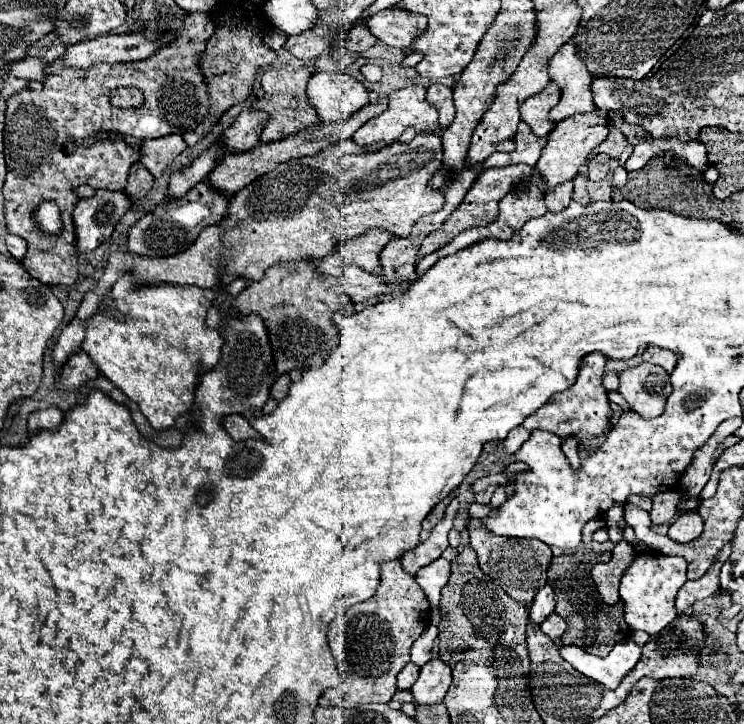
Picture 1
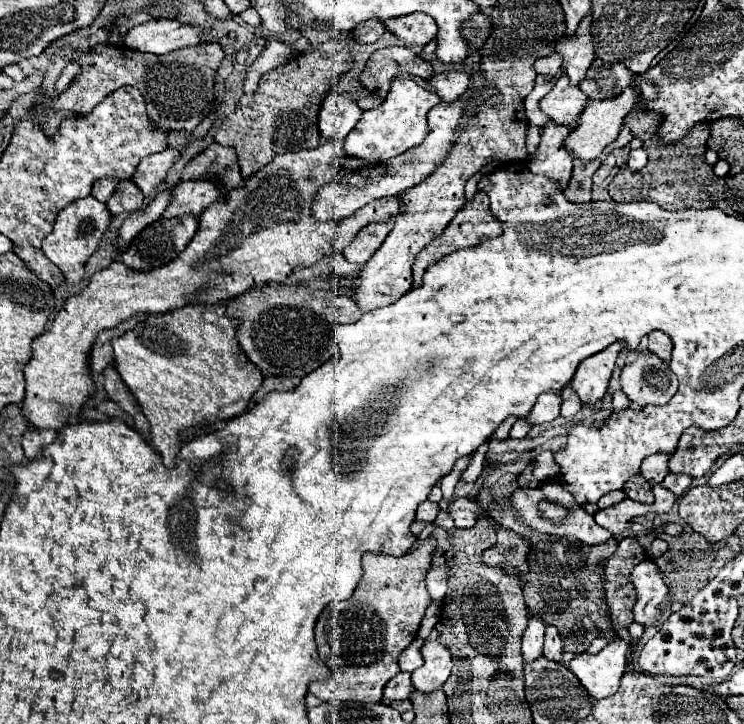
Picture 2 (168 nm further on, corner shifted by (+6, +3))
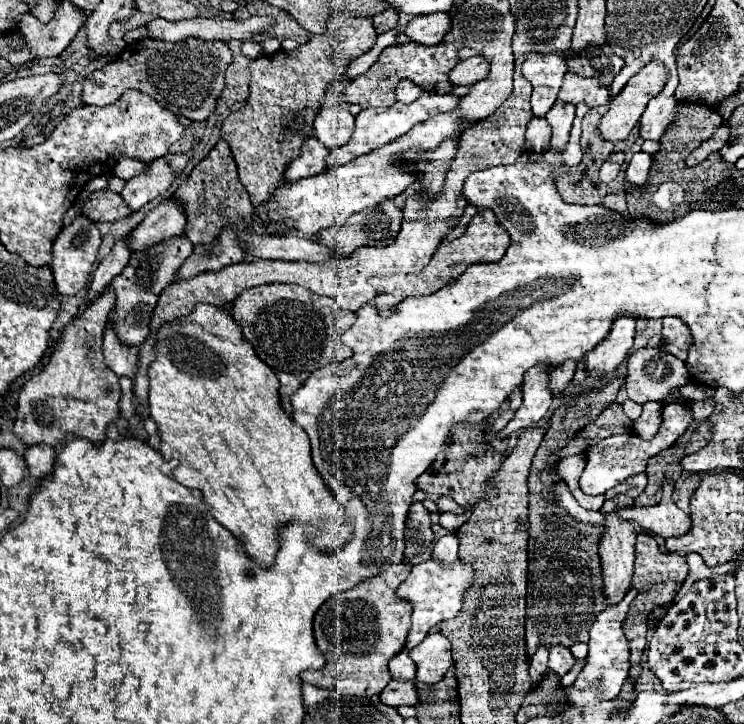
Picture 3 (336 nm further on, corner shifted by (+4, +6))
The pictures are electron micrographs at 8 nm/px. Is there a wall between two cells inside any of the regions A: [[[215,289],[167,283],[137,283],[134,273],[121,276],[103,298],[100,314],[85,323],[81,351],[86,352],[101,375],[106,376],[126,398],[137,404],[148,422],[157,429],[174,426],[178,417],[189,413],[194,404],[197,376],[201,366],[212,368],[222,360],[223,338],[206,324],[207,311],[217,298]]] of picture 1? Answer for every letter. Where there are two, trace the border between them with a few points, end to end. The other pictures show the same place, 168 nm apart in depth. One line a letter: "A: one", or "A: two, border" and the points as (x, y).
A: one

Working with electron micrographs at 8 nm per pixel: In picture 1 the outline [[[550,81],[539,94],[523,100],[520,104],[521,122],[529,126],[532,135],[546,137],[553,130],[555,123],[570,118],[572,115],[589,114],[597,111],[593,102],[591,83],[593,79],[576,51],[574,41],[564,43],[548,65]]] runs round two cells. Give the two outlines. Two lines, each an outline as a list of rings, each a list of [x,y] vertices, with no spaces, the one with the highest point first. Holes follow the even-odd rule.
[[[574,41],[564,43],[548,65],[548,77],[560,90],[557,106],[549,112],[549,120],[558,123],[572,115],[597,111],[593,102],[593,79],[576,51]]]
[[[552,81],[539,94],[523,100],[519,108],[521,122],[529,126],[532,135],[546,137],[553,130],[555,123],[549,120],[549,112],[559,100],[560,90]]]

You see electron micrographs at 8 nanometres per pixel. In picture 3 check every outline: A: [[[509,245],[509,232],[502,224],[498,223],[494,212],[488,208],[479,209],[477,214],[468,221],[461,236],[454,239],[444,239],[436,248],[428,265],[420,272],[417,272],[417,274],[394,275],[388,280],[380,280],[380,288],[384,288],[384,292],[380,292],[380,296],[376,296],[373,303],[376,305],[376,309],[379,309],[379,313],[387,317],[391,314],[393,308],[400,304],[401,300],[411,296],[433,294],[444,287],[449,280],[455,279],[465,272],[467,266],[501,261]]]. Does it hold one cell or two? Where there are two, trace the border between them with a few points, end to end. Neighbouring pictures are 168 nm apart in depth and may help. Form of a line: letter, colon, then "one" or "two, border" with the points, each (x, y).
A: one

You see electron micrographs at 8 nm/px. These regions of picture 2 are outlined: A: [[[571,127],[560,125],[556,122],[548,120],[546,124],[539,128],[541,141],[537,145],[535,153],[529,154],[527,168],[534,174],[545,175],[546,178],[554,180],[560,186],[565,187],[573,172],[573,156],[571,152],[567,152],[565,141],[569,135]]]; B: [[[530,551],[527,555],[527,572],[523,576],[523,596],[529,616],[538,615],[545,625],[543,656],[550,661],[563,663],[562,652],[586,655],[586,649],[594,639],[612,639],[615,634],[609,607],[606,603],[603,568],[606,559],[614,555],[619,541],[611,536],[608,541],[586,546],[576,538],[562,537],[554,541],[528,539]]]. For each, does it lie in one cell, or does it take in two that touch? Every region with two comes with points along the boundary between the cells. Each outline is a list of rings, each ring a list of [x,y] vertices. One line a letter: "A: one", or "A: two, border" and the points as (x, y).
A: one
B: two, border (545, 626), (552, 625), (559, 633), (563, 650)

